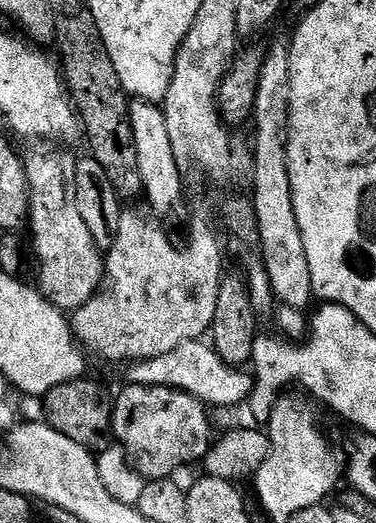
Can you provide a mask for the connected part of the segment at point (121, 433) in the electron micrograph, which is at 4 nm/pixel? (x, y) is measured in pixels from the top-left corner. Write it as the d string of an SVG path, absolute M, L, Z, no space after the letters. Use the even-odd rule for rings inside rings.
M129 383L125 387L114 396L112 435L145 481L175 477L175 472L192 459L203 461L214 443L210 412L203 401L178 389L158 385Z

